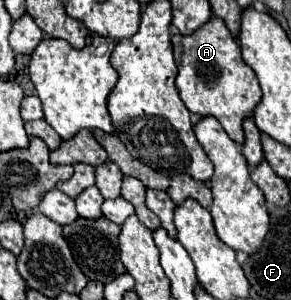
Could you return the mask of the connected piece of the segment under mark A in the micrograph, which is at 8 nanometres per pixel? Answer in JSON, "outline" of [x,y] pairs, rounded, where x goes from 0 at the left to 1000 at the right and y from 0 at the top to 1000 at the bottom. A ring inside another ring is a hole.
{"outline":[[[735,53],[722,60],[722,73],[708,73],[687,100],[674,100],[653,120],[619,113],[591,120],[591,160],[612,220],[605,287],[639,360],[694,393],[735,387],[763,413],[777,447],[811,480],[832,487],[838,480],[832,407],[873,380],[873,360],[887,353],[900,307],[880,247],[832,200],[825,153],[797,127],[777,80]]]}

